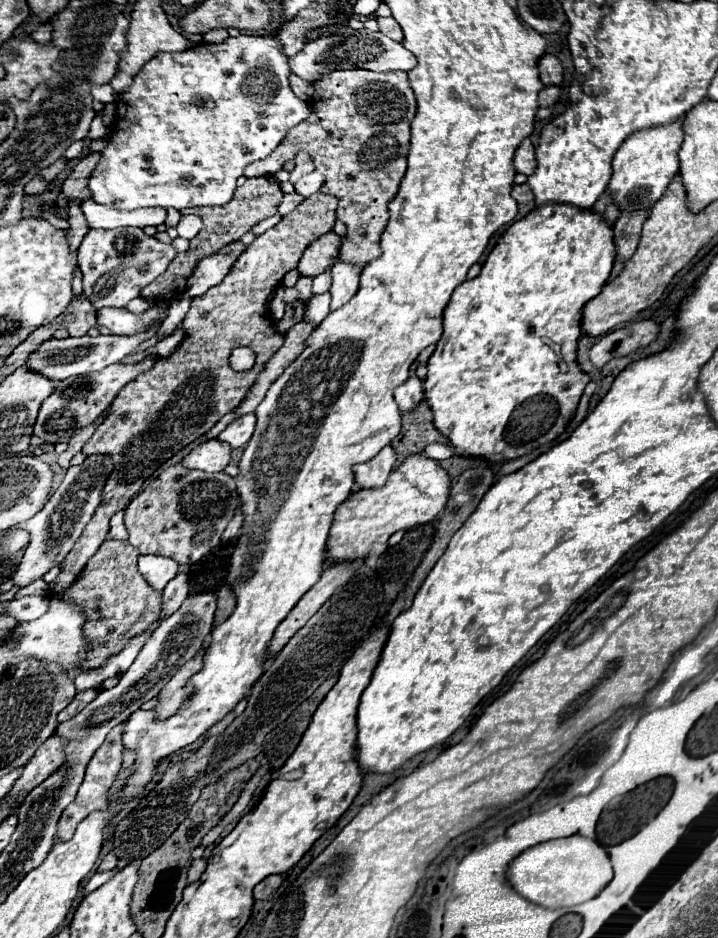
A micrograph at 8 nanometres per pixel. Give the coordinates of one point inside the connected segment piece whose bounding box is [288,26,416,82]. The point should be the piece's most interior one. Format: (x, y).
(348, 48)

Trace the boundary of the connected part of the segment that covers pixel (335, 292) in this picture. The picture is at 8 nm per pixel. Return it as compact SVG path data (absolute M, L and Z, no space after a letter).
M336 262L332 266L332 286L330 286L332 310L338 310L340 306L344 306L358 292L360 274L362 274L362 268L348 262Z

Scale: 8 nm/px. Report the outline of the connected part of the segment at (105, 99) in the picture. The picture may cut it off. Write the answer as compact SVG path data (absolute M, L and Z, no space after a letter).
M104 84L104 86L92 86L92 96L94 96L94 100L98 100L102 104L116 102L116 98L118 98L118 94L108 84Z

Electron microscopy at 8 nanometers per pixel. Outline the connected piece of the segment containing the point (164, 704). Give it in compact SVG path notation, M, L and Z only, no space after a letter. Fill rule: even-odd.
M206 646L196 652L194 658L190 658L174 676L172 680L162 688L162 692L158 694L158 704L156 708L156 720L168 720L170 716L174 716L182 704L186 704L192 698L194 686L190 684L190 678L202 670L204 666L204 654L206 654Z

